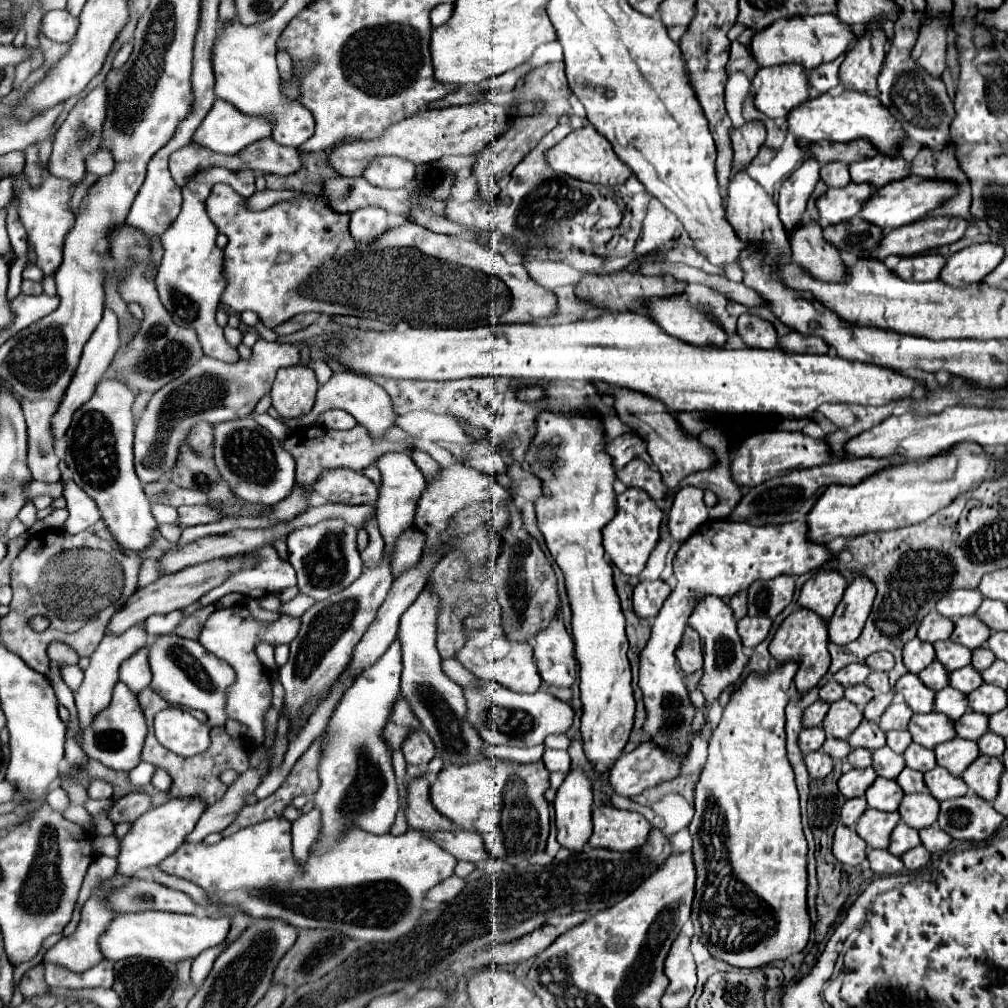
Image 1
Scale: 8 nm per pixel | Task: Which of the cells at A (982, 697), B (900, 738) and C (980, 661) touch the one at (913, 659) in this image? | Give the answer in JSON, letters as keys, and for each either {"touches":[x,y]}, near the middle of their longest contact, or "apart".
{"A":"apart","B":"apart","C":"apart"}

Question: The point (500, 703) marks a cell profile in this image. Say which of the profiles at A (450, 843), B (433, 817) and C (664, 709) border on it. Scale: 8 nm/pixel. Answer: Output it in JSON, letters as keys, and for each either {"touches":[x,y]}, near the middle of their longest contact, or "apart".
{"A":"apart","B":"apart","C":"apart"}

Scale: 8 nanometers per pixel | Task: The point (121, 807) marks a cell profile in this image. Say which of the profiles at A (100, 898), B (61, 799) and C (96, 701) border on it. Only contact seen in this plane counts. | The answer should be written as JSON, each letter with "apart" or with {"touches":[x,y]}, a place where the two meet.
{"A":"apart","B":"apart","C":"apart"}

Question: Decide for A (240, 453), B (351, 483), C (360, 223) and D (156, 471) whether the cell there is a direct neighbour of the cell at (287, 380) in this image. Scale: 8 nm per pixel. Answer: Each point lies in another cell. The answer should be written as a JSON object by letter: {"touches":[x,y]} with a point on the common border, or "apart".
{"A":"apart","B":"apart","C":"apart","D":{"touches":[276,373]}}

